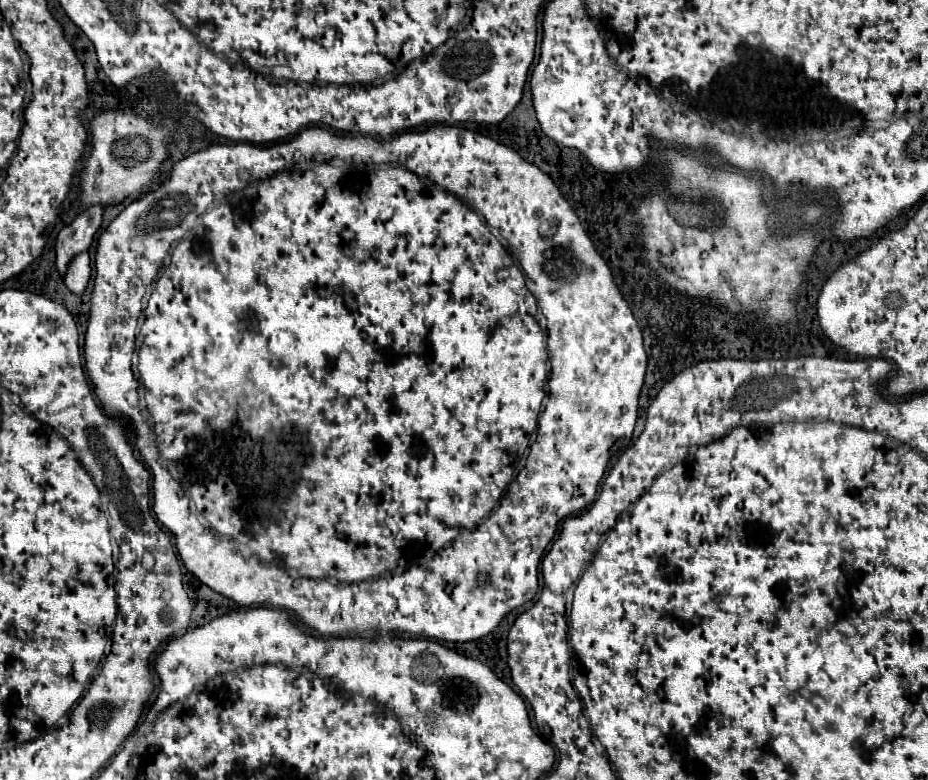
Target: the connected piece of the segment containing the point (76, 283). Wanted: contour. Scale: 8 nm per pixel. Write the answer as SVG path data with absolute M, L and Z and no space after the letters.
M83 252L69 262L69 268L65 272L65 284L71 292L83 294L83 290L87 288L89 276L91 276L91 260L89 260L89 254Z

